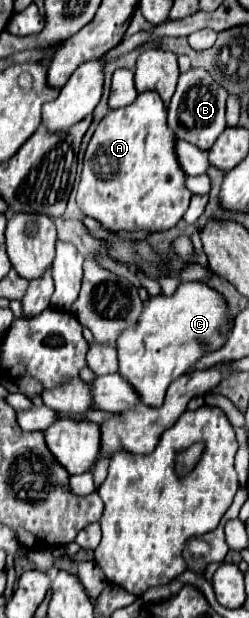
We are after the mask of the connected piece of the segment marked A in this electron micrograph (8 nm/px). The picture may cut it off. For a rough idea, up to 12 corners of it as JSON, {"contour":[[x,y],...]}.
{"contour":[[158,92],[110,110],[76,202],[108,230],[162,232],[190,204]]}

